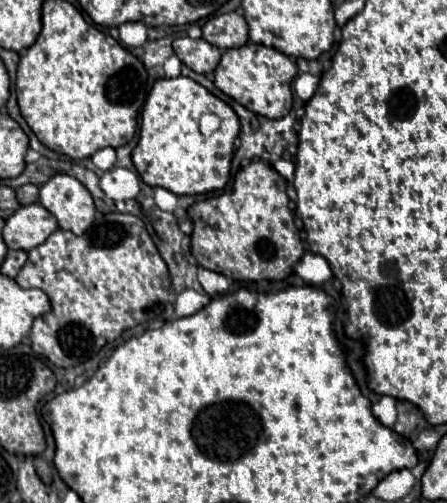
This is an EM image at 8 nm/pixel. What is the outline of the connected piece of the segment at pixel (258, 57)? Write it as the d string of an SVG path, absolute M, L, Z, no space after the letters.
M247 42L239 48L225 50L219 66L215 68L215 86L231 96L235 102L239 102L249 112L261 114L265 118L283 118L289 114L293 104L293 92L291 84L297 76L297 64L277 52L275 48L267 48L255 42Z

